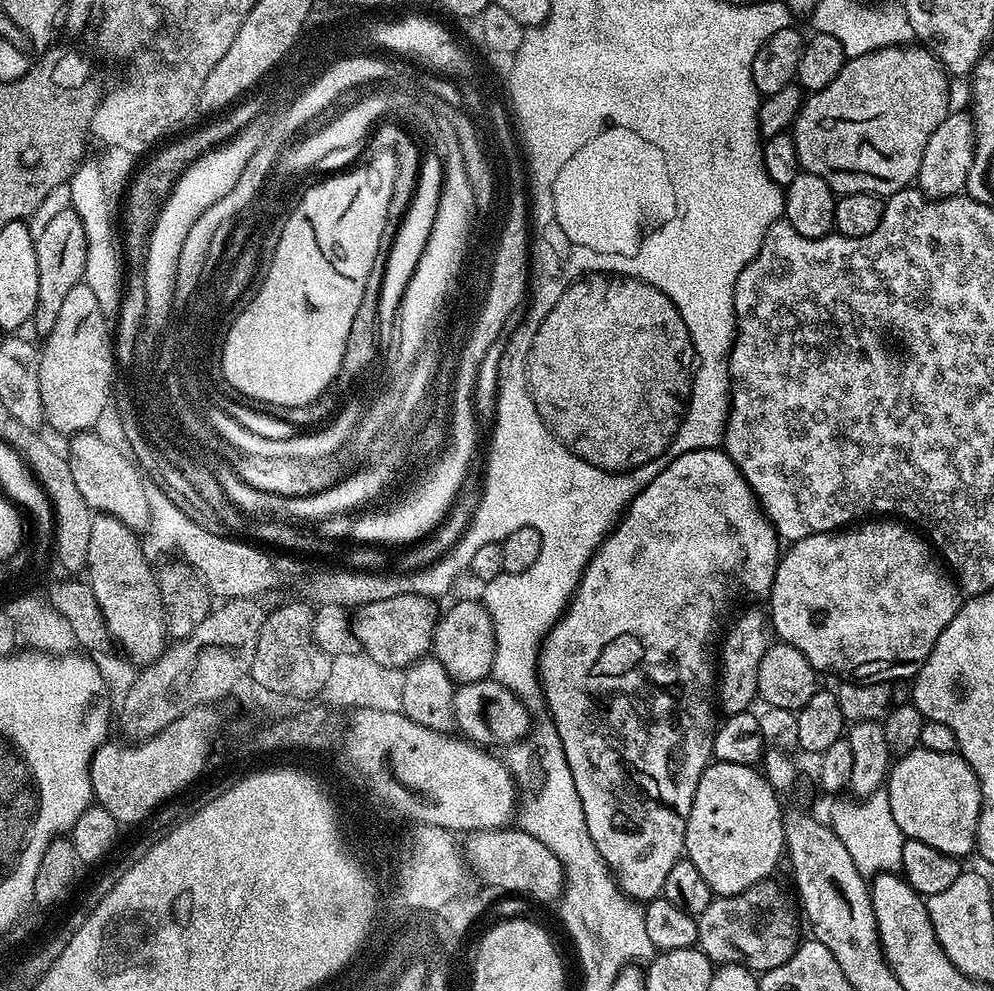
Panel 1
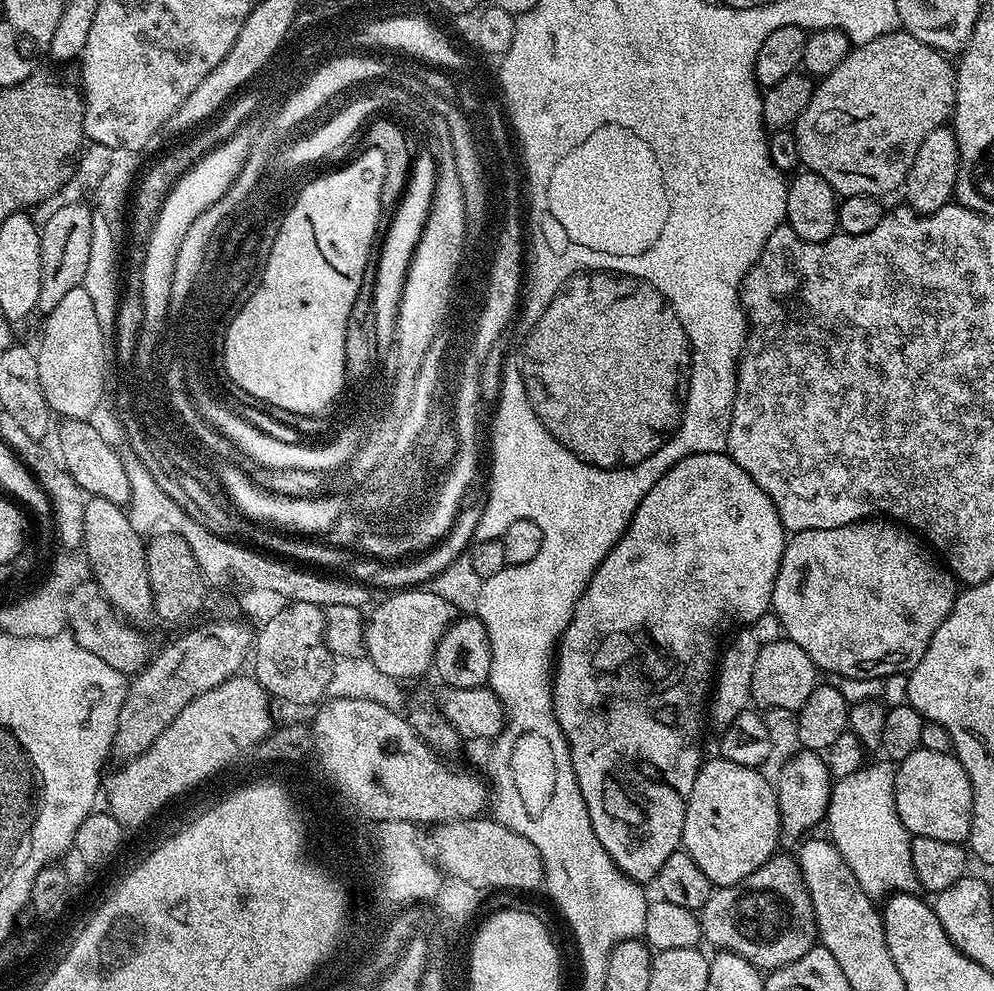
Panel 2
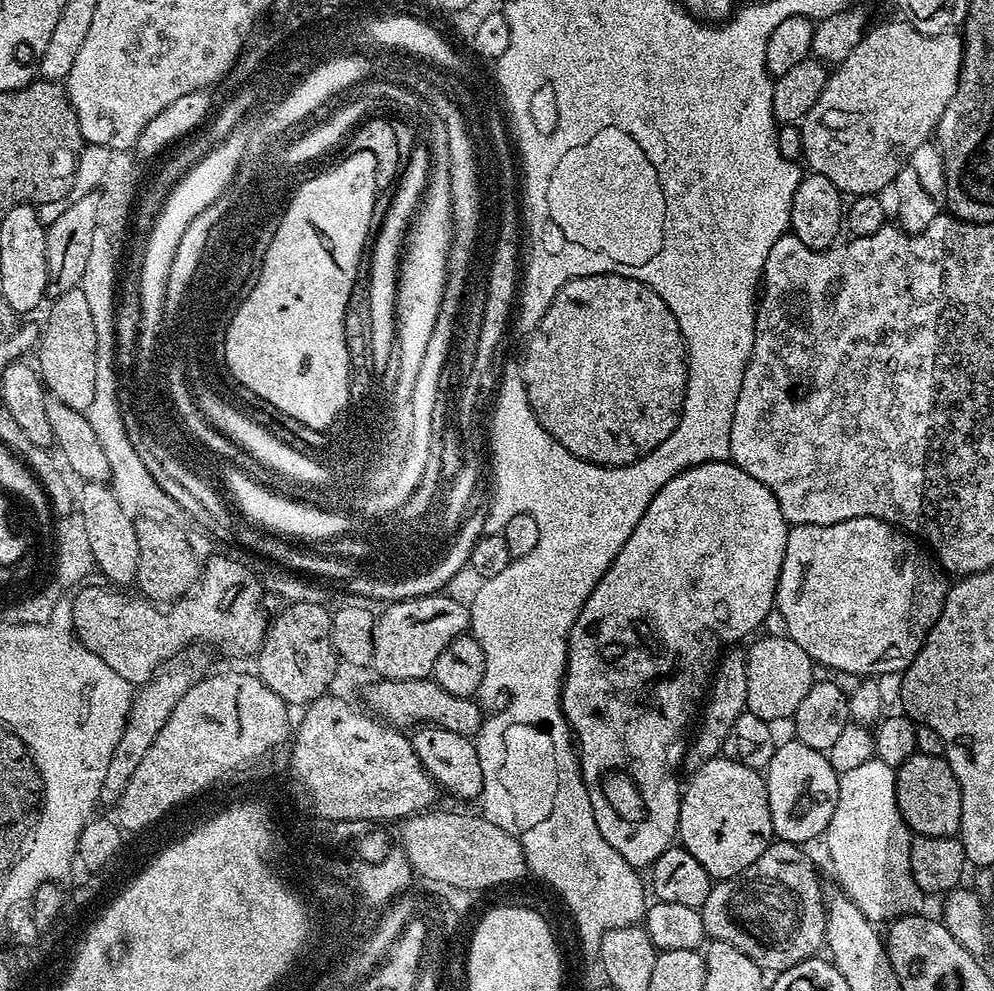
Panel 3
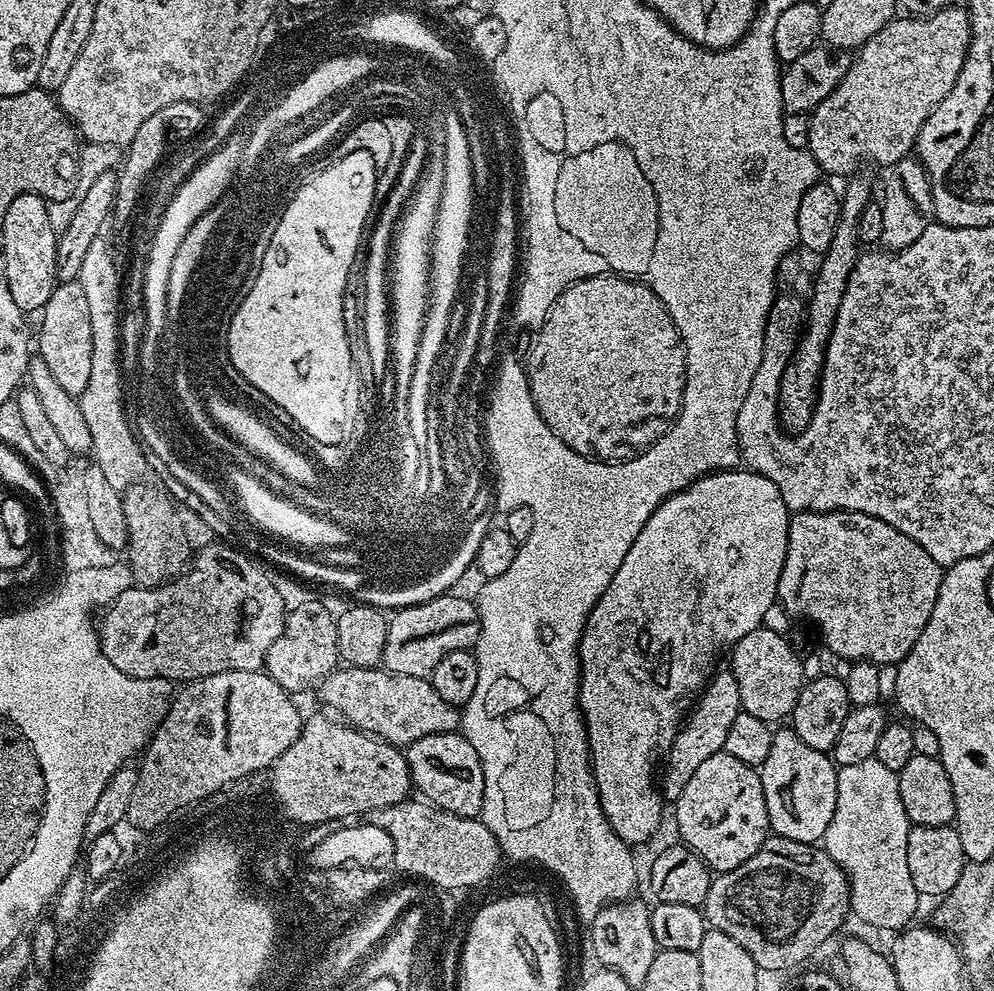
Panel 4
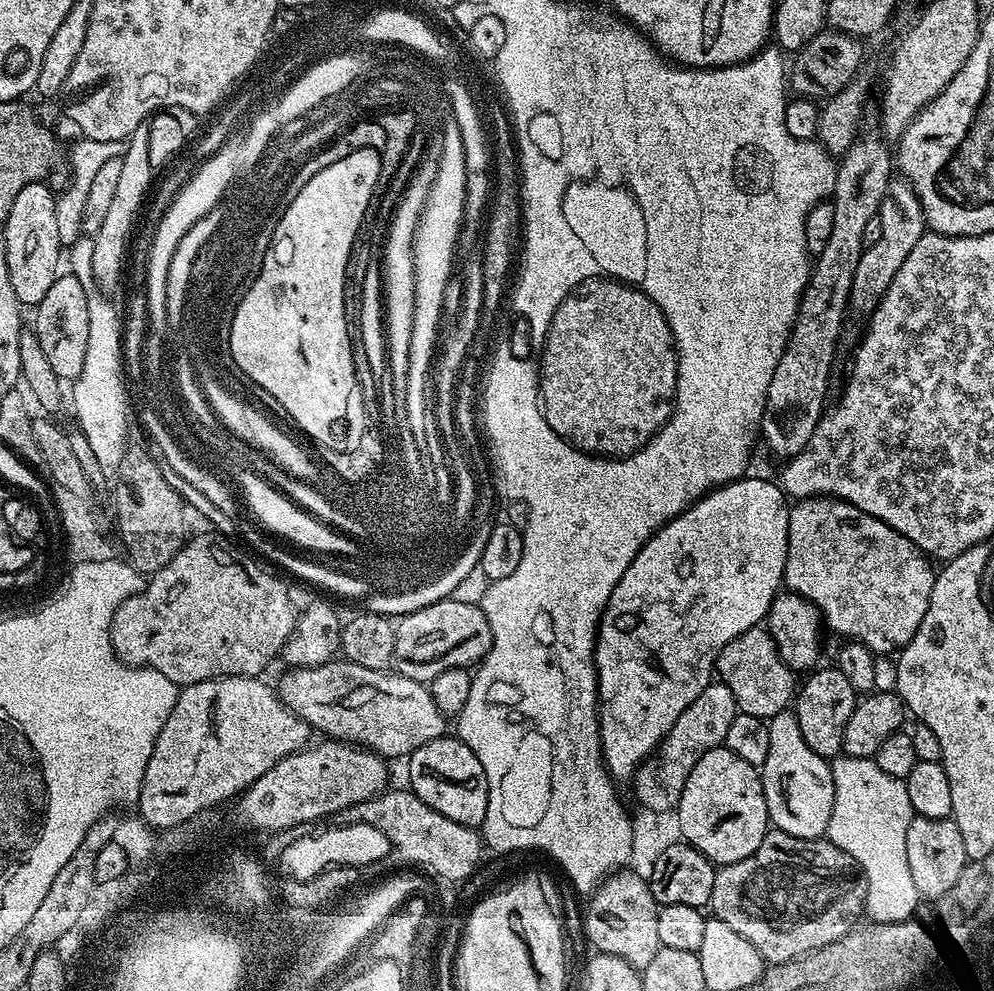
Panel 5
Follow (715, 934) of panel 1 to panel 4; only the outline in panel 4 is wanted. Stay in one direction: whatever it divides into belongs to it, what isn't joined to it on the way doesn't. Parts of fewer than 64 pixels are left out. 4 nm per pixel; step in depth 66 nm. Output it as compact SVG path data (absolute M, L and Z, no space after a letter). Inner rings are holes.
M772 834L769 835L768 839L762 842L762 846L760 847L760 849L758 849L757 852L753 854L753 856L751 856L750 858L746 858L746 862L742 862L742 866L738 866L737 868L735 868L734 870L730 870L729 872L719 873L719 875L717 875L715 879L713 879L712 885L710 886L710 890L708 891L708 893L706 894L706 898L704 899L702 905L702 911L704 914L705 921L707 921L707 923L711 925L711 927L715 929L715 931L721 932L722 934L726 934L730 938L734 938L734 942L738 942L738 946L742 946L742 950L746 950L746 954L750 954L750 958L754 958L754 962L756 963L757 969L764 971L765 968L765 970L768 972L788 972L791 970L791 968L797 967L796 969L799 969L801 966L804 966L804 965L799 966L799 964L806 963L807 960L810 959L811 956L814 955L815 952L818 951L819 948L822 947L823 944L826 943L827 940L830 939L831 936L834 935L835 932L838 931L840 927L843 926L844 919L846 918L849 919L851 902L852 902L852 885L849 884L848 882L847 874L844 873L843 868L840 867L840 864L836 862L834 858L830 858L830 854L828 852L825 852L823 847L813 846L811 844L803 844L802 842L798 842L798 841L790 841L788 838L784 838Z

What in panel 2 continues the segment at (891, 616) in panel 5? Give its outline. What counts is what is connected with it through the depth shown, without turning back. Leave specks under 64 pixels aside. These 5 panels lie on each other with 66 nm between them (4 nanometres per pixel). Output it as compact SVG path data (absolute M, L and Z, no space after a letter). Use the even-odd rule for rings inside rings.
M865 518L837 528L795 533L784 545L771 611L780 619L783 635L802 646L821 673L837 672L848 680L876 682L885 676L910 673L926 654L934 630L946 622L958 595L952 573L943 563L935 564L931 555L911 531L884 518Z

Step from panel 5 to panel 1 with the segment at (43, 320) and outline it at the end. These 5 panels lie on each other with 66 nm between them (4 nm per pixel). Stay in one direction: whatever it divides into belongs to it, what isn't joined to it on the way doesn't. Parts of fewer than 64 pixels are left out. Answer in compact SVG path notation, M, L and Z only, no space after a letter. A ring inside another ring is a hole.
M83 282L74 286L74 290L70 290L70 294L66 294L65 300L62 301L62 310L58 313L58 319L54 321L54 330L50 330L50 334L43 337L40 348L38 382L42 390L42 410L47 427L52 427L56 432L75 434L95 429L100 424L96 416L100 408L103 408L108 387L107 342L113 337L110 322L102 314L98 306L98 298L94 298L90 286Z

